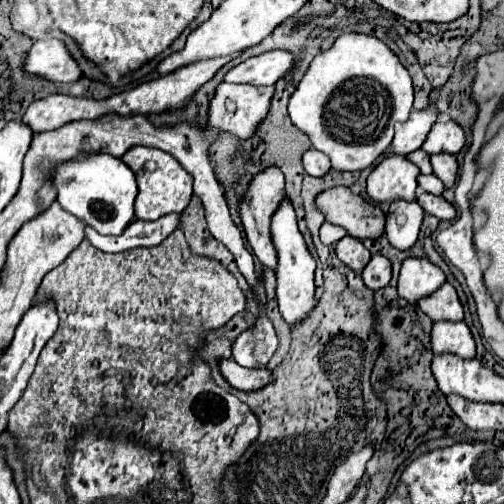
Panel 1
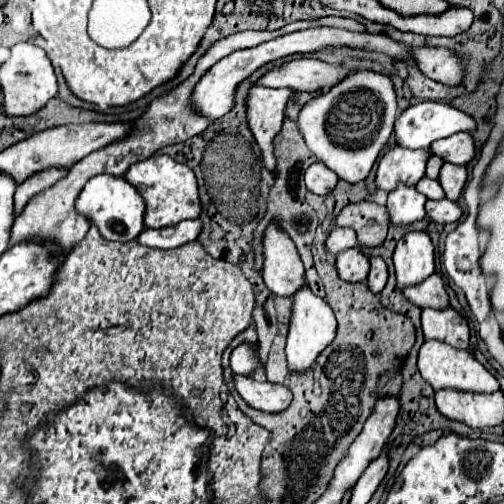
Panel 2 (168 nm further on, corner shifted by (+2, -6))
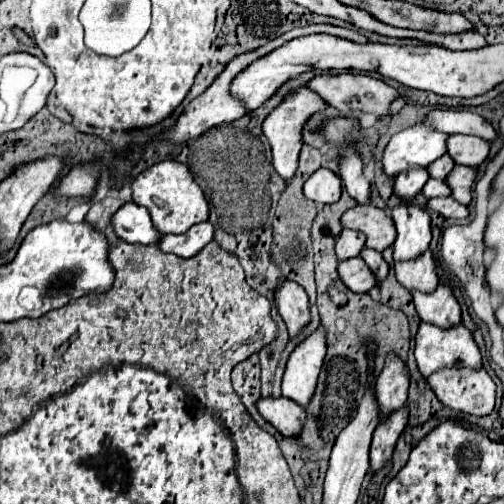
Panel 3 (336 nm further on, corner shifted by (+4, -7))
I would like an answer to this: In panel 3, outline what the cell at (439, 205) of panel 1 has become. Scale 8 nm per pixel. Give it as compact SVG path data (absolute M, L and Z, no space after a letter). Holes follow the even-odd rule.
M434 197L428 201L428 209L436 211L438 215L446 219L466 219L468 207L458 203L454 197Z

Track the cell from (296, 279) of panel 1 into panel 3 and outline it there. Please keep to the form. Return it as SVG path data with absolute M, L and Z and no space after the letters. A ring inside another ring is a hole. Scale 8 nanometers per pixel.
M318 327L316 333L312 333L292 351L282 379L282 395L306 409L314 397L324 355L324 327Z

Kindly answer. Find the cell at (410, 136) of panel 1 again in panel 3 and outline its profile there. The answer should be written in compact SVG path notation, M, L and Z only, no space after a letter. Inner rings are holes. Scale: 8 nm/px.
M434 109L426 115L424 123L430 123L436 131L442 131L442 133L448 133L448 135L454 135L458 131L478 131L478 133L464 133L464 135L480 135L480 133L496 133L496 135L482 135L482 139L486 141L494 141L498 137L498 131L492 127L490 121L486 121L484 117L480 117L478 113L472 113L472 111L452 111L452 109Z

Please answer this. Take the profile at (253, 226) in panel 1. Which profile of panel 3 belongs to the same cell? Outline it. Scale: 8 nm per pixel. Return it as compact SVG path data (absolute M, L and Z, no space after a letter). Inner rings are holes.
M284 281L276 291L276 307L284 319L290 339L296 339L300 331L310 323L308 295L294 281Z

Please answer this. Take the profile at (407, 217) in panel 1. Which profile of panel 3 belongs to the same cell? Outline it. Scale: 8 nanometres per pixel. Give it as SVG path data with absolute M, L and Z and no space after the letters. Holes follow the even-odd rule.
M414 167L410 171L404 171L396 177L396 183L394 183L394 191L402 197L402 199L412 199L418 191L422 191L424 183L430 179L430 173L426 167Z

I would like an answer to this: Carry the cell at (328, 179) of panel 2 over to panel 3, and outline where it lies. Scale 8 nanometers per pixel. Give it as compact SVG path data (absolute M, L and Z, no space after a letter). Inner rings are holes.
M318 169L306 183L304 183L304 195L318 203L318 205L328 205L336 203L340 199L342 183L340 177L328 169Z

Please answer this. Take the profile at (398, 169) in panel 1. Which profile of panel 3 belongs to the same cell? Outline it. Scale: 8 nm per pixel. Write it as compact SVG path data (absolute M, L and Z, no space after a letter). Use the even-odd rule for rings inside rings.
M426 123L396 133L390 139L382 157L386 175L396 177L398 173L412 169L416 165L428 167L448 151L446 139L446 133L440 133Z

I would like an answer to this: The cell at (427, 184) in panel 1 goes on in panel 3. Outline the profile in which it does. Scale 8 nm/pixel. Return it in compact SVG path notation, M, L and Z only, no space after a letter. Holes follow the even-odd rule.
M428 179L426 185L424 185L424 189L422 189L422 193L424 193L428 199L432 199L432 197L448 197L452 191L450 191L450 187L446 185L446 181Z

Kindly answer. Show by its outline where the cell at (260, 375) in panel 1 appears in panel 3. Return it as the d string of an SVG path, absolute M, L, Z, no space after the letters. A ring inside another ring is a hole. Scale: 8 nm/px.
M286 397L260 399L258 401L258 411L284 437L296 437L306 423L306 411Z

